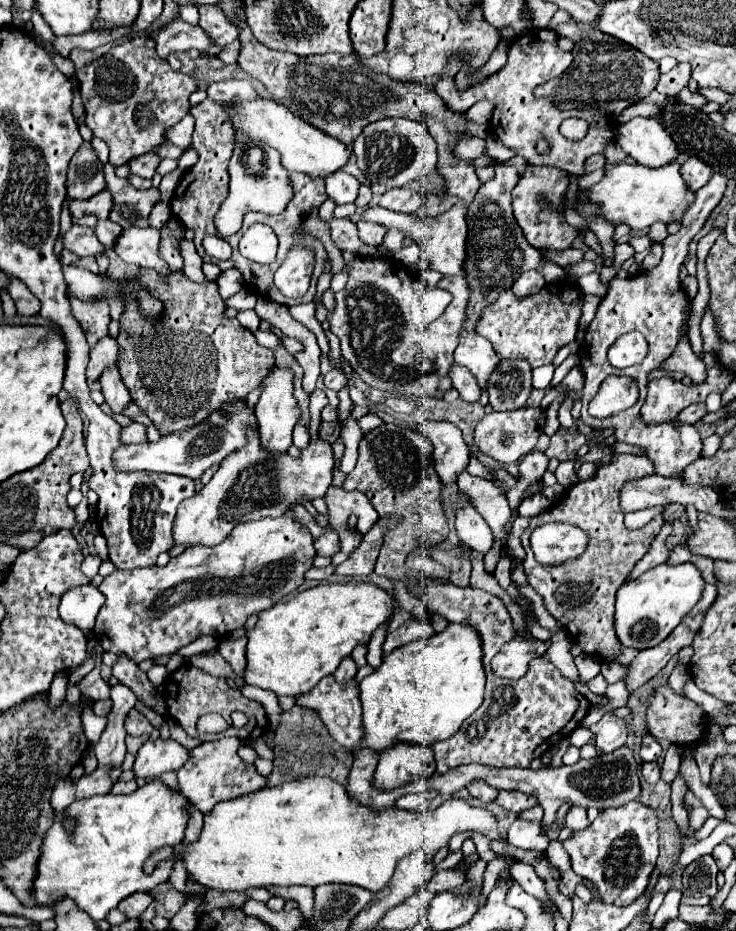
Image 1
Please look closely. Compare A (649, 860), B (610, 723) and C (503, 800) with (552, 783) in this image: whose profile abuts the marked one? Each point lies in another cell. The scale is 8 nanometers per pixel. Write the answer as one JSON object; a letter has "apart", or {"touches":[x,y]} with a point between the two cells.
{"A":{"touches":[617,806]},"B":{"touches":[615,749]},"C":{"touches":[523,792]}}

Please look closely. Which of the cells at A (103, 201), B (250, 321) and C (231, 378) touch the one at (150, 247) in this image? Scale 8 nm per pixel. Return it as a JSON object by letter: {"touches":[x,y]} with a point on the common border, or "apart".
{"A":"apart","B":"apart","C":{"touches":[155,271]}}

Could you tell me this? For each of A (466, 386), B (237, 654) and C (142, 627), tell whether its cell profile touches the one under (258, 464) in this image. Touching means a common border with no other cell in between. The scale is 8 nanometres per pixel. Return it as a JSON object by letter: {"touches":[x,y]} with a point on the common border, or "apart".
{"A":"apart","B":"apart","C":{"touches":[235,527]}}

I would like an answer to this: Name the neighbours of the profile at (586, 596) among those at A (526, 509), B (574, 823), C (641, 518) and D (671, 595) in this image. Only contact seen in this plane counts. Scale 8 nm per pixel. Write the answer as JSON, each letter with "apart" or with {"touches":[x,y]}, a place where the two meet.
{"A":{"touches":[542,511]},"B":"apart","C":{"touches":[639,527]},"D":{"touches":[613,614]}}

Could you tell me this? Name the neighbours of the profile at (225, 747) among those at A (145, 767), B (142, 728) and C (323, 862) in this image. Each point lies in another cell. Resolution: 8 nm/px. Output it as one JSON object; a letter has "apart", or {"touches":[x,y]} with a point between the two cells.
{"A":{"touches":[186,762]},"B":"apart","C":{"touches":[232,798]}}

